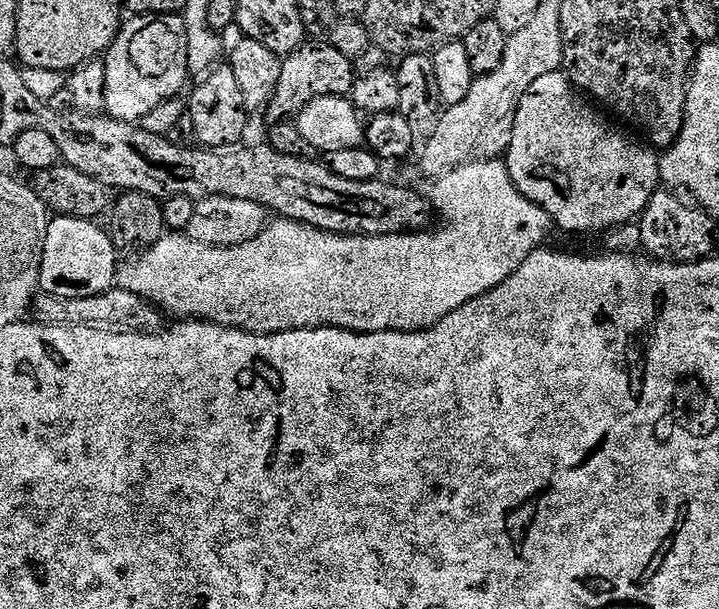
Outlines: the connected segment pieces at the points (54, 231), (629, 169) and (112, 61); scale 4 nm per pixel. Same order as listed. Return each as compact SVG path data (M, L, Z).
M77 216L51 217L48 225L48 241L44 247L42 270L40 271L40 287L44 292L54 294L58 298L90 298L103 292L110 292L117 287L116 255L118 249L113 244L109 233L99 228L99 223L83 220Z
M557 70L548 72L542 78L538 78L538 82L534 82L530 86L530 90L525 93L520 107L516 112L516 129L512 132L512 145L508 147L506 153L506 163L508 172L512 175L520 193L526 198L530 198L530 202L534 202L538 206L542 206L542 210L546 210L546 214L550 214L553 225L557 229L560 228L564 232L604 232L607 228L620 228L623 224L639 221L647 212L649 204L651 204L656 192L661 191L660 172L662 166L655 158L655 150L647 143L639 144L632 136L627 136L620 128L615 128L611 124L612 120L607 115L599 112L597 105L581 89L572 83L567 75L563 76L563 71Z
M115 41L102 64L106 108L113 119L141 123L143 118L151 114L165 98L175 97L180 92L180 82L188 78L188 74L184 68L172 64L152 64L148 67L148 72L145 72L134 52L134 46L128 46L128 54L122 54L122 48L124 46Z

